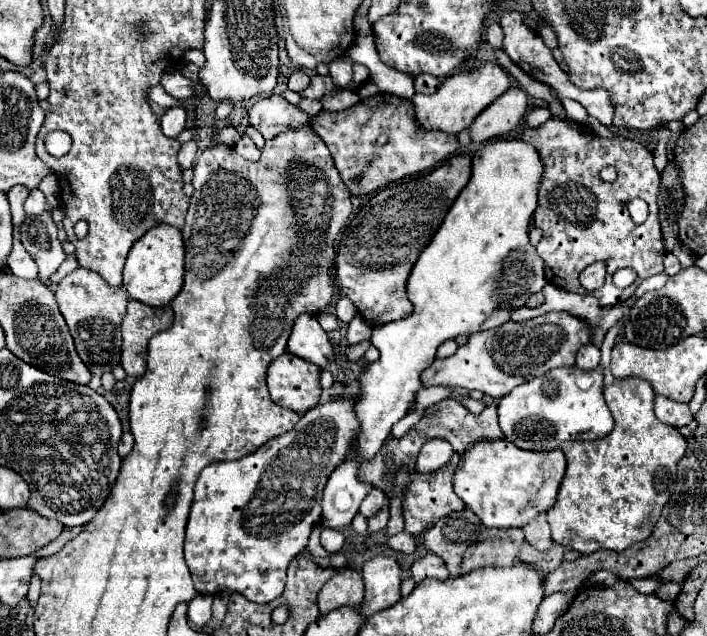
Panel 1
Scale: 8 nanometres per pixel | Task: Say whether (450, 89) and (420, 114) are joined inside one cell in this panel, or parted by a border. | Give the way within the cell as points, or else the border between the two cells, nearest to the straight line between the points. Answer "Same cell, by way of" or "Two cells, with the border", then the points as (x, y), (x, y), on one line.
Same cell, by way of (434, 103)

